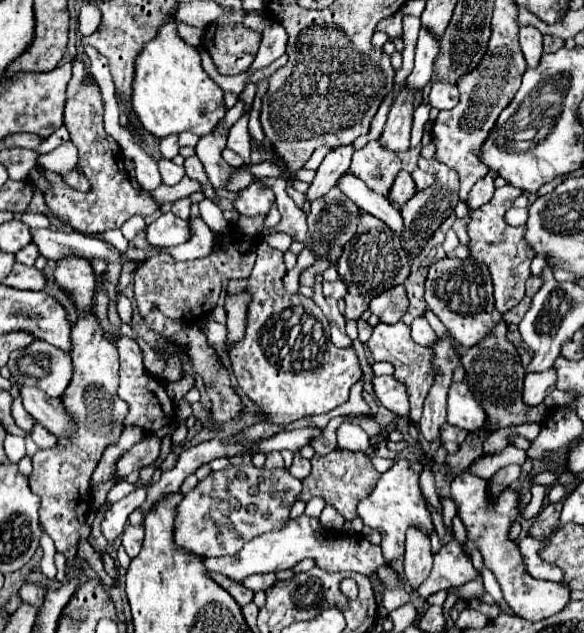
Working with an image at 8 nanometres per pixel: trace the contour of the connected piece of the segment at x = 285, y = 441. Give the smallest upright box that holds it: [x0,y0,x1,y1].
[253,427,323,451]

